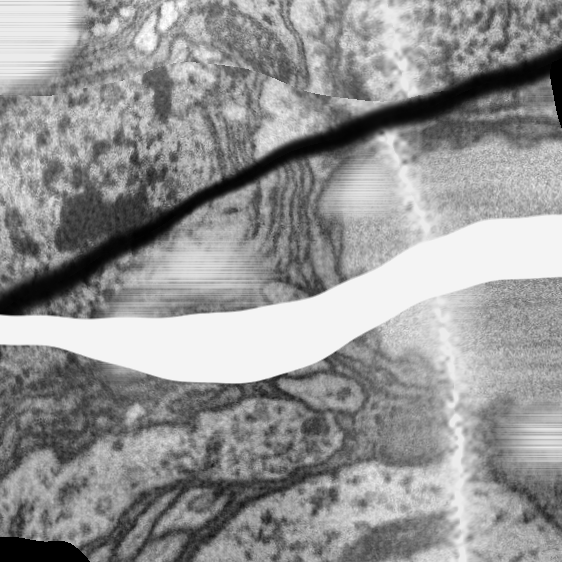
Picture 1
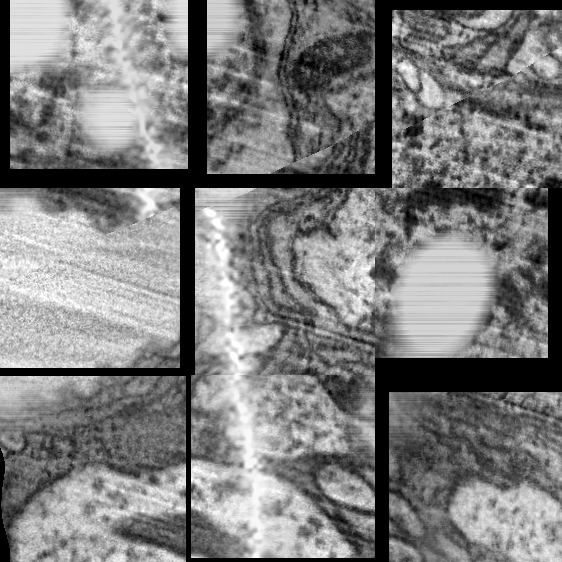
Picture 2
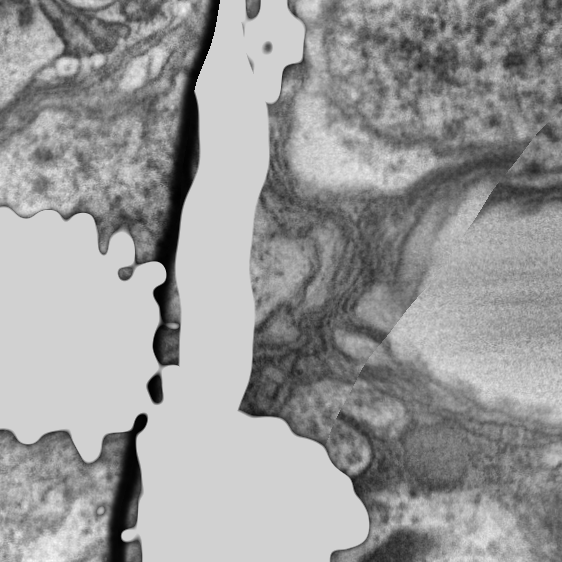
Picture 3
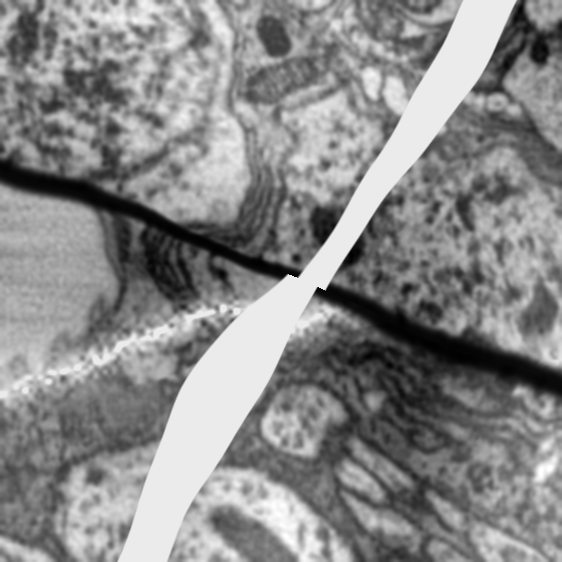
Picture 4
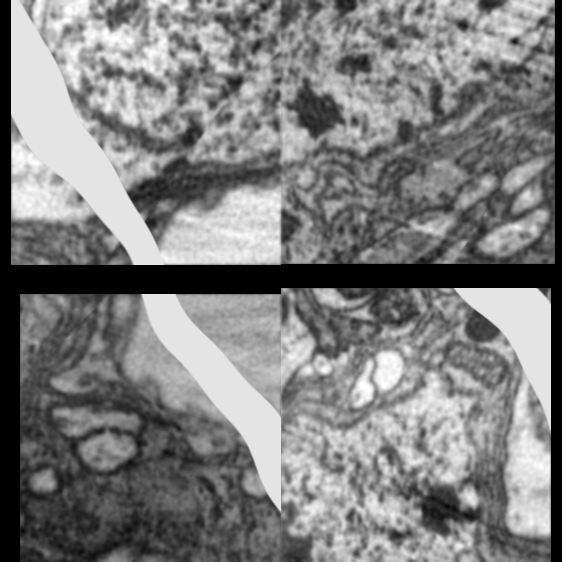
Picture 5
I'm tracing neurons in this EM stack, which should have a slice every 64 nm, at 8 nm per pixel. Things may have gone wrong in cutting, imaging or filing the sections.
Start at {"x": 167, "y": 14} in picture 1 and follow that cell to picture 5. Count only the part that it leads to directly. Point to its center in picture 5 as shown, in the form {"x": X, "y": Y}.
{"x": 389, "y": 367}

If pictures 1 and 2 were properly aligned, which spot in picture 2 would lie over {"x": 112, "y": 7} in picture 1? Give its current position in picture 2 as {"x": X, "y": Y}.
{"x": 461, "y": 58}

